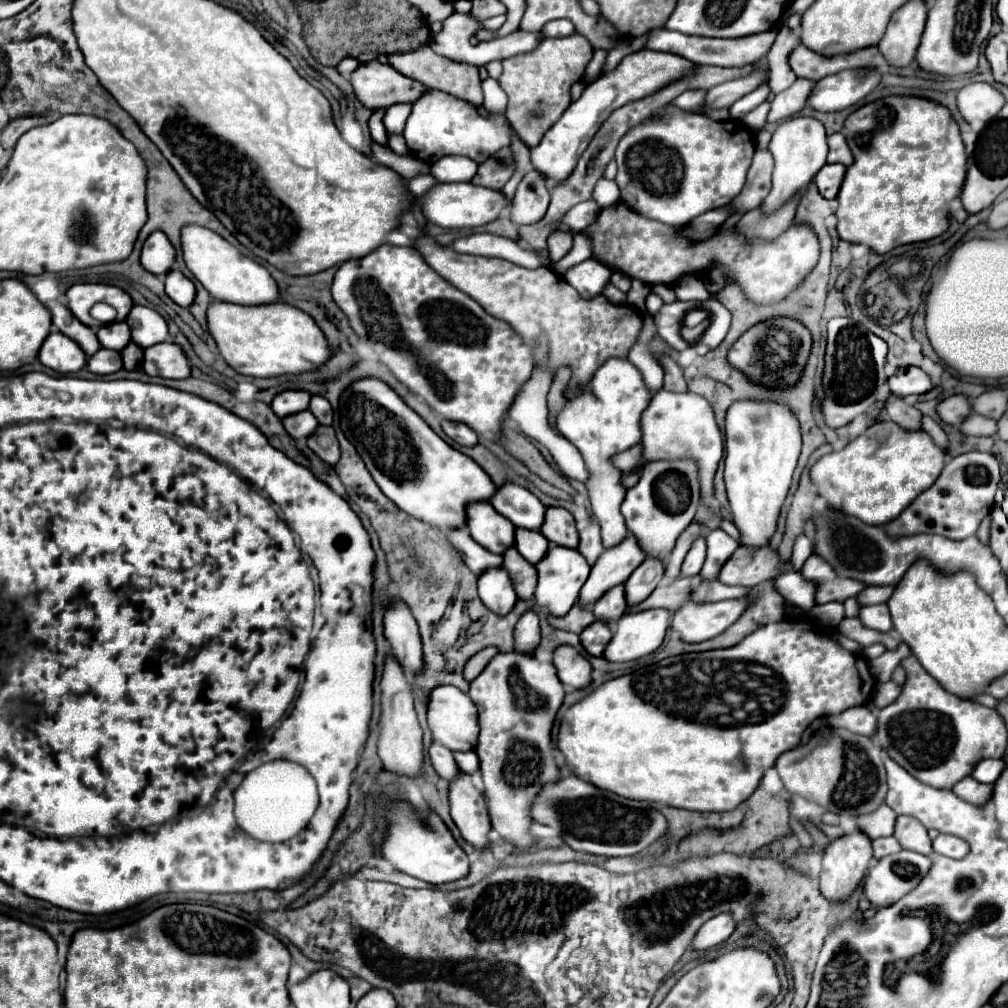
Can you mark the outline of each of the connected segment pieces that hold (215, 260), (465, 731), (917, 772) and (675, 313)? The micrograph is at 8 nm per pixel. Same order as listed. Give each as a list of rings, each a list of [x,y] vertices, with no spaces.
[[[187,225],[183,229],[183,259],[189,271],[195,275],[195,279],[201,281],[201,285],[209,291],[209,295],[215,301],[235,303],[235,305],[245,305],[245,307],[271,305],[271,303],[281,301],[277,283],[269,275],[269,271],[257,261],[243,255],[239,249],[235,249],[215,231],[209,231],[199,225]]]
[[[453,685],[437,687],[431,693],[429,699],[429,711],[427,711],[427,721],[433,733],[433,739],[441,745],[445,745],[451,751],[473,751],[479,741],[479,719],[477,719],[477,707],[469,699],[467,693]]]
[[[915,657],[903,659],[901,667],[907,673],[901,695],[889,707],[877,711],[877,739],[893,761],[929,787],[953,789],[973,773],[979,761],[1005,755],[1007,727],[995,709],[947,695]]]
[[[715,297],[707,301],[675,301],[659,309],[659,313],[655,315],[655,325],[657,325],[657,335],[663,341],[667,341],[673,349],[683,351],[687,347],[695,347],[699,355],[705,355],[707,351],[717,347],[727,335],[731,325],[731,315]]]

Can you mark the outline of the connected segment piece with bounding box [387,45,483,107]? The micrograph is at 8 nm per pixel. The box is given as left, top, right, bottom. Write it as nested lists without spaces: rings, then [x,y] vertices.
[[[429,45],[419,47],[419,49],[415,49],[415,51],[409,51],[409,53],[391,53],[391,55],[387,55],[387,57],[389,57],[389,65],[393,65],[401,75],[411,77],[411,79],[423,83],[425,87],[431,87],[431,89],[439,89],[439,91],[457,95],[459,99],[471,101],[471,103],[477,105],[477,107],[483,103],[479,69],[473,67],[473,65],[465,65],[465,63],[457,63],[457,61],[445,59],[445,57],[439,57],[439,55],[435,55],[435,53],[431,51]]]

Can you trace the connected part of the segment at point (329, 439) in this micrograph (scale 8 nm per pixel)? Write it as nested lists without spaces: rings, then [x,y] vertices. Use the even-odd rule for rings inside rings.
[[[317,427],[317,431],[307,439],[307,447],[329,465],[335,465],[341,459],[339,441],[335,437],[333,427]]]

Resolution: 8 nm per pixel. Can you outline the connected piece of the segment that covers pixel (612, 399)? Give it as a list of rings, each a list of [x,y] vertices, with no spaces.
[[[609,359],[597,369],[597,375],[591,379],[589,385],[583,387],[579,397],[567,401],[565,409],[557,417],[557,429],[581,451],[583,461],[587,465],[589,479],[585,485],[589,491],[593,515],[601,525],[601,539],[605,549],[619,545],[627,537],[625,519],[619,511],[627,489],[621,483],[623,473],[613,467],[611,457],[641,441],[639,417],[641,411],[645,411],[645,407],[649,405],[649,401],[651,393],[647,391],[641,373],[629,361]]]

